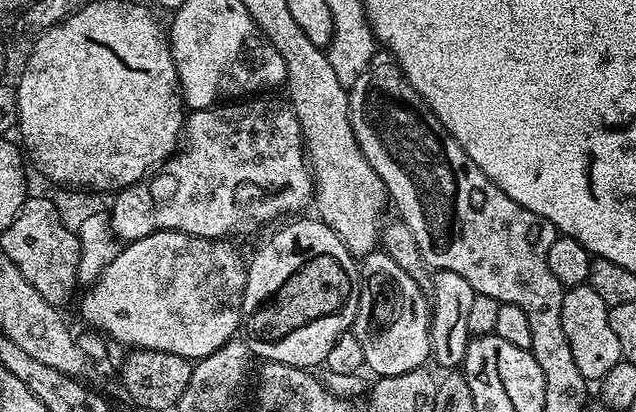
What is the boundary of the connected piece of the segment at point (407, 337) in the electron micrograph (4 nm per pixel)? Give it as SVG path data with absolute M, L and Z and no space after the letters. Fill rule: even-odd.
M383 251L363 254L358 277L360 298L351 332L356 334L358 343L362 343L365 366L372 368L377 378L421 368L423 361L427 362L430 357L429 298L424 297L417 283Z

